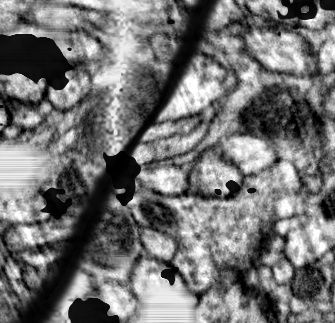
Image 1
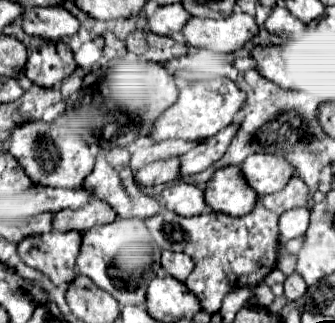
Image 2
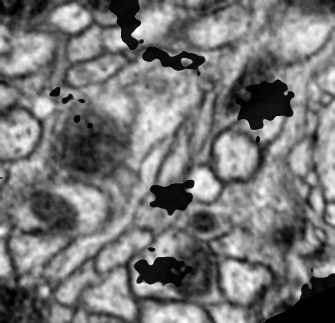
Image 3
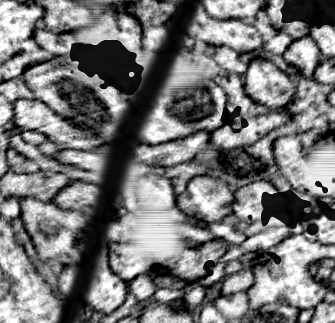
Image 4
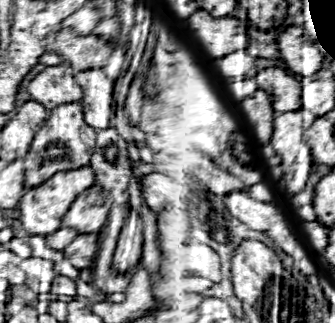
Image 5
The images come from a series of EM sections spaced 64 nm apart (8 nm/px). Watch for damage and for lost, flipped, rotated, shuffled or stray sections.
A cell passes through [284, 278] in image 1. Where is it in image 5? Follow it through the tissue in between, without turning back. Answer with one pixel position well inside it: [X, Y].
[80, 319]

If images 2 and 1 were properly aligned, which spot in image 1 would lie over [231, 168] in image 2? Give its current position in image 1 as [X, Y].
[216, 148]

